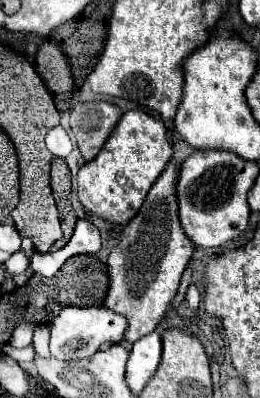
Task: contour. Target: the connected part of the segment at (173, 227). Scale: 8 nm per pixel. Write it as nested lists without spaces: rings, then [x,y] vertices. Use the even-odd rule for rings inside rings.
[[[171,159],[151,187],[141,211],[125,225],[119,245],[109,253],[107,273],[111,281],[105,307],[129,319],[129,329],[125,331],[125,339],[129,341],[137,341],[159,325],[167,303],[171,303],[177,293],[181,273],[195,251],[177,219],[177,169],[181,169],[179,163]]]

